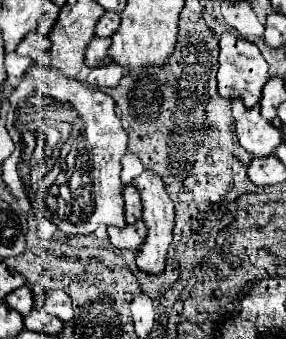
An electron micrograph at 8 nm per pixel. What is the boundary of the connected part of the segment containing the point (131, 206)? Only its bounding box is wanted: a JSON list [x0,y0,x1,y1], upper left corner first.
[124,184,142,224]

